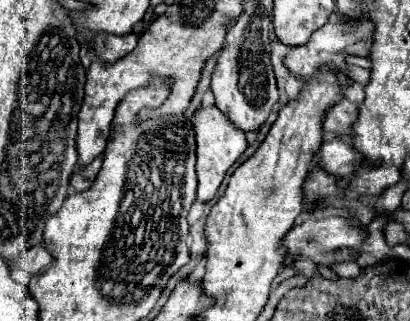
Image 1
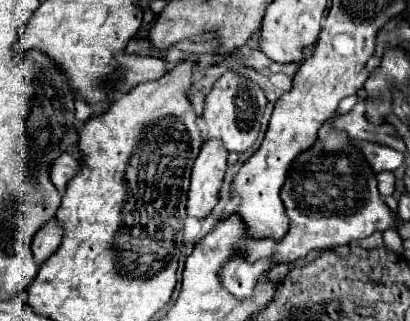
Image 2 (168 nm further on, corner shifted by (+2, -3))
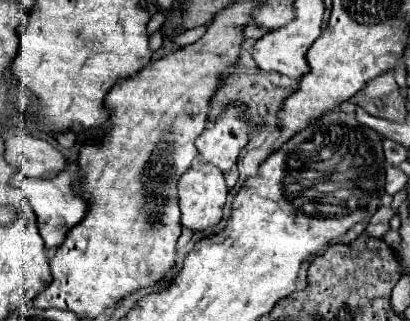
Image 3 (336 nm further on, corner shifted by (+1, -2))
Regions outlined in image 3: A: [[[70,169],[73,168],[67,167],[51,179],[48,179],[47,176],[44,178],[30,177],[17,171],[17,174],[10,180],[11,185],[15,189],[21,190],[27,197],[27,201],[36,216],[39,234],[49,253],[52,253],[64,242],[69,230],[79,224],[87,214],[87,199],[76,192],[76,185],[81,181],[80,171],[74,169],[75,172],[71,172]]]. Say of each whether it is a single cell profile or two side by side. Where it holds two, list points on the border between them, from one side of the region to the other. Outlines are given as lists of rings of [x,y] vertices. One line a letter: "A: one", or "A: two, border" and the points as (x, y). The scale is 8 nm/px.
A: one

